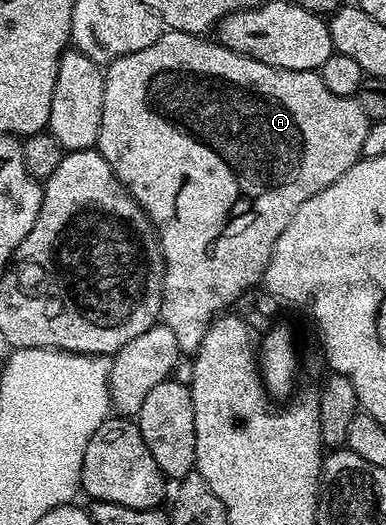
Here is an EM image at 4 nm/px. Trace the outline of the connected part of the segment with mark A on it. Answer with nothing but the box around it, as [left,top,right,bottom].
[95,31,370,354]

